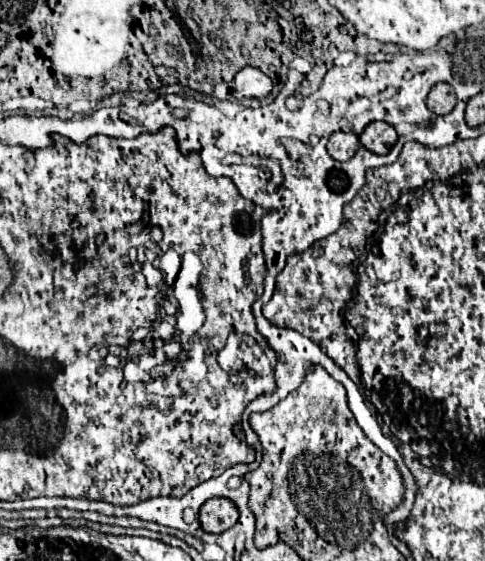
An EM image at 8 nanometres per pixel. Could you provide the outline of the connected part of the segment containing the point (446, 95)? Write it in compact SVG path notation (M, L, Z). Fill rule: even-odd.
M438 83L430 89L428 93L428 109L438 113L438 115L446 115L454 109L456 105L456 95L454 95L454 89L448 85L448 83Z

